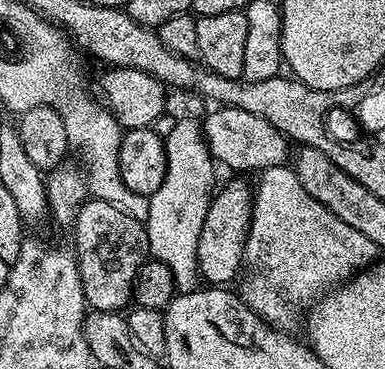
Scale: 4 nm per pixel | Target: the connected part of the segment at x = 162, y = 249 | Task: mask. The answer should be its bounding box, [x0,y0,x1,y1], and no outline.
[144,117,216,295]

